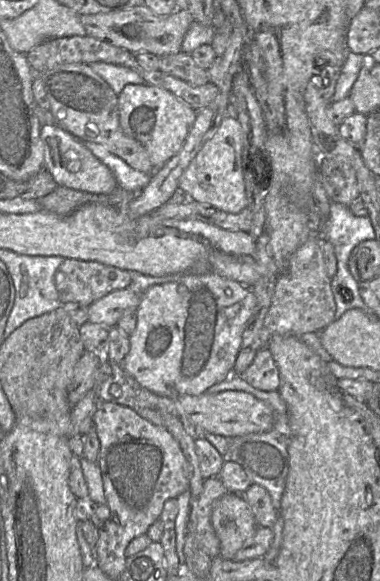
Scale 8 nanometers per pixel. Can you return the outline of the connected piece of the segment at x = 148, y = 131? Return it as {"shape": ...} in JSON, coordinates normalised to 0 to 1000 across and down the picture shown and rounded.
{"shape":[[[334,145],[308,167],[318,222],[376,250],[408,293],[421,291],[476,258],[516,189],[442,155],[403,146]]]}

